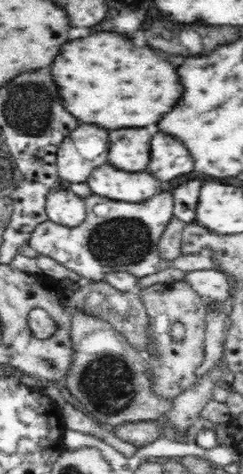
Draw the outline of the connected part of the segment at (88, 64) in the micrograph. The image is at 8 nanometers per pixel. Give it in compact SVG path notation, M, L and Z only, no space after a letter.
M94 33L64 43L54 57L50 77L56 83L62 107L76 121L102 129L146 127L160 121L180 95L172 63L160 59L148 47L134 47L114 33Z

